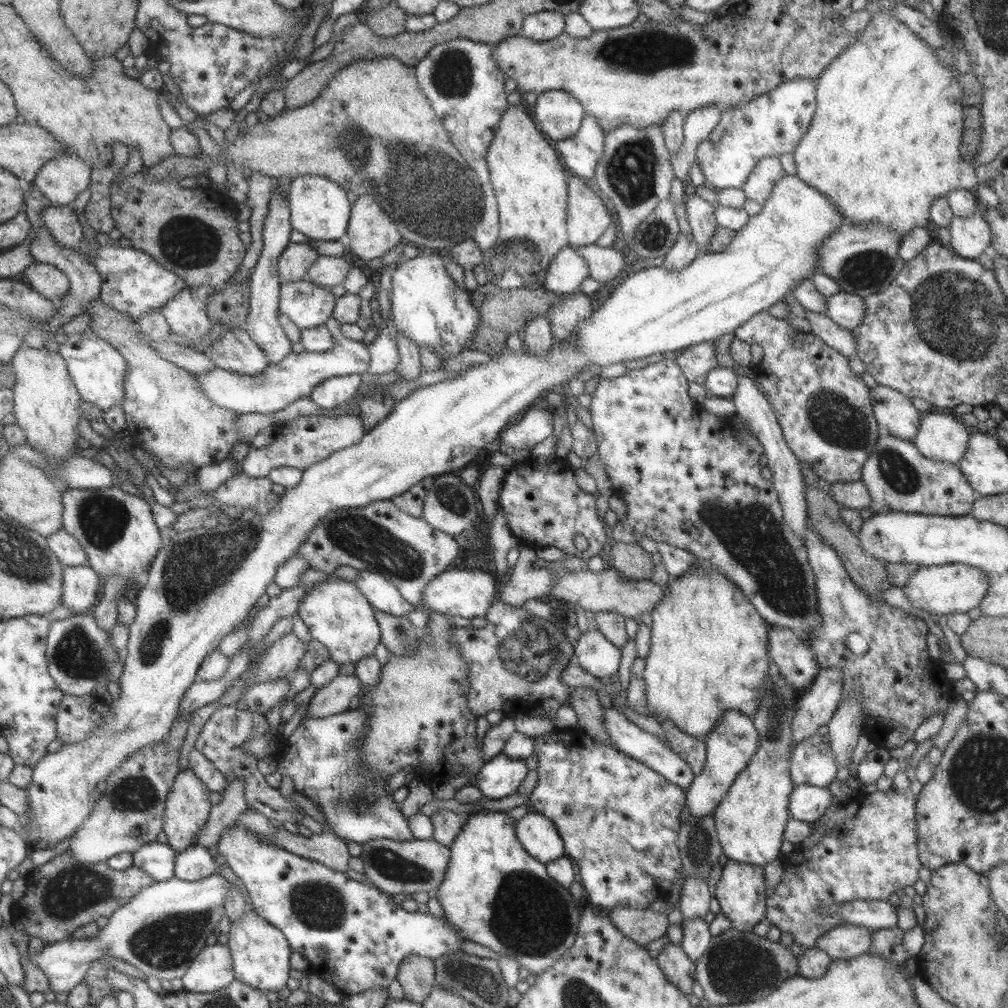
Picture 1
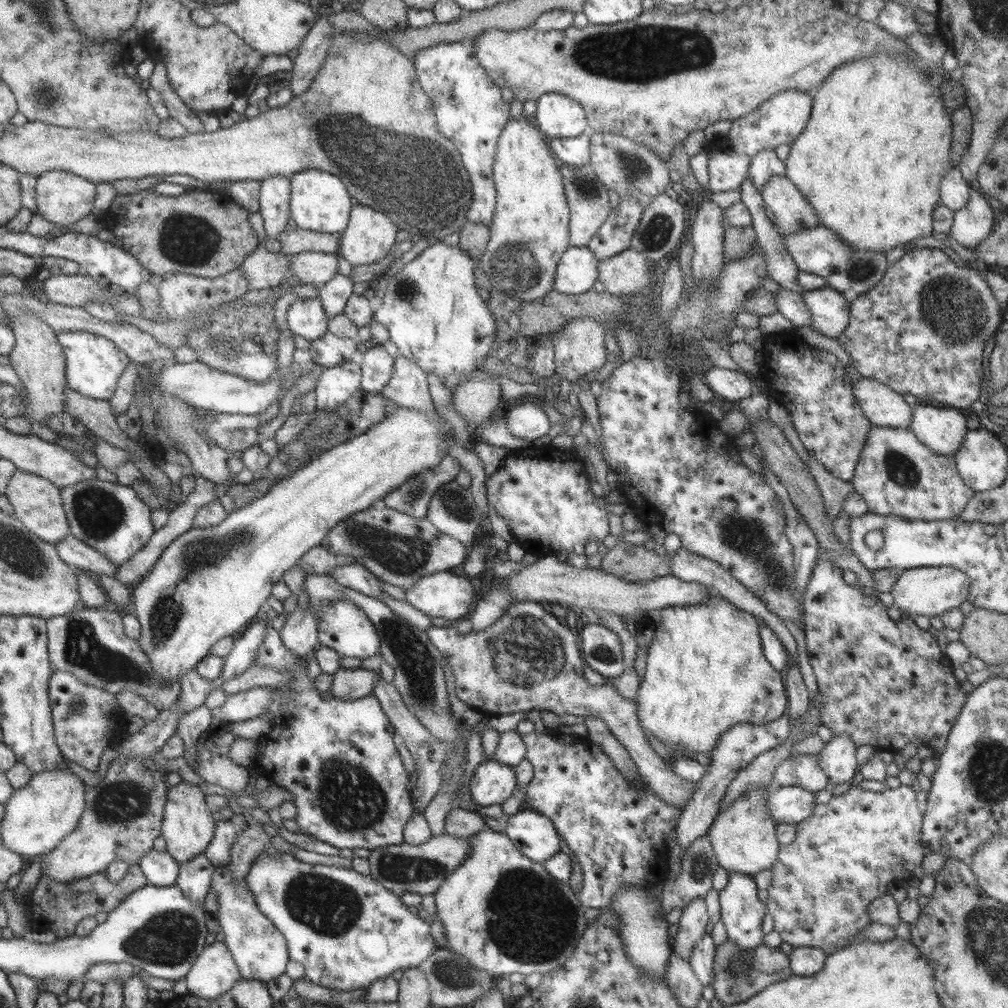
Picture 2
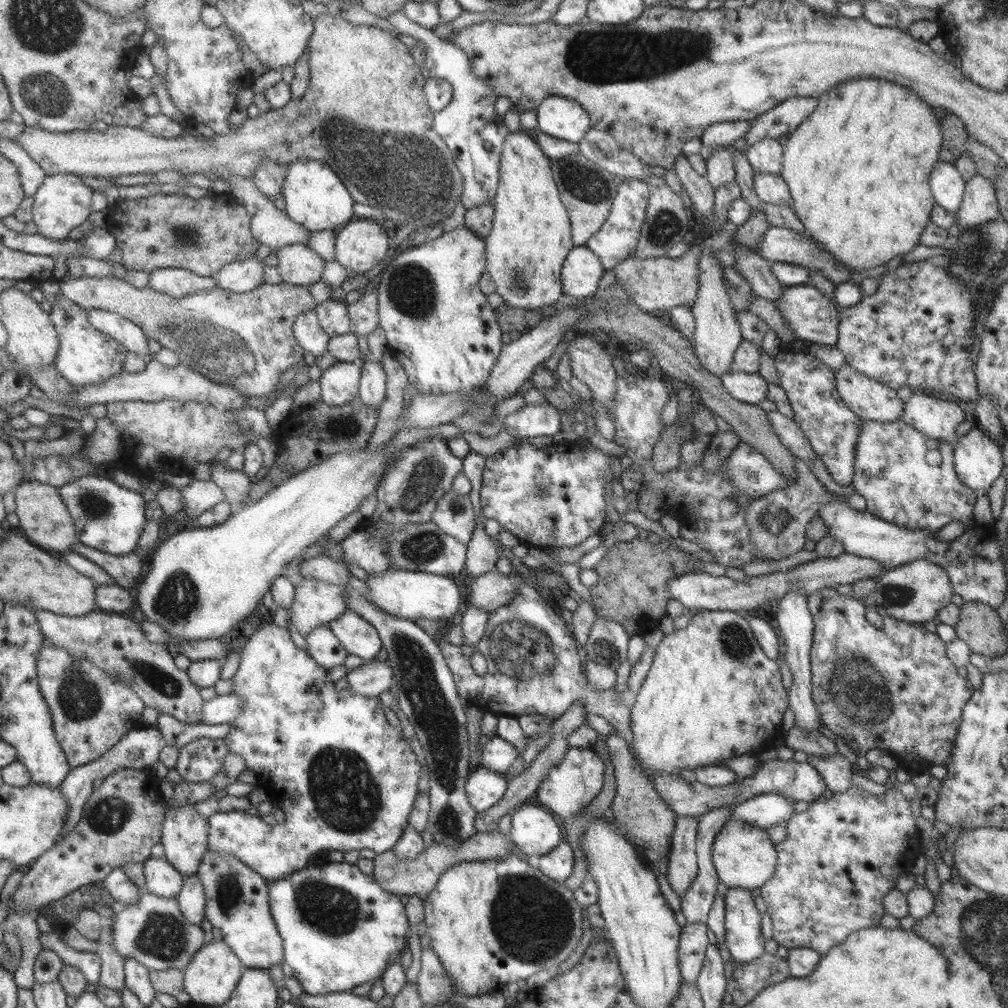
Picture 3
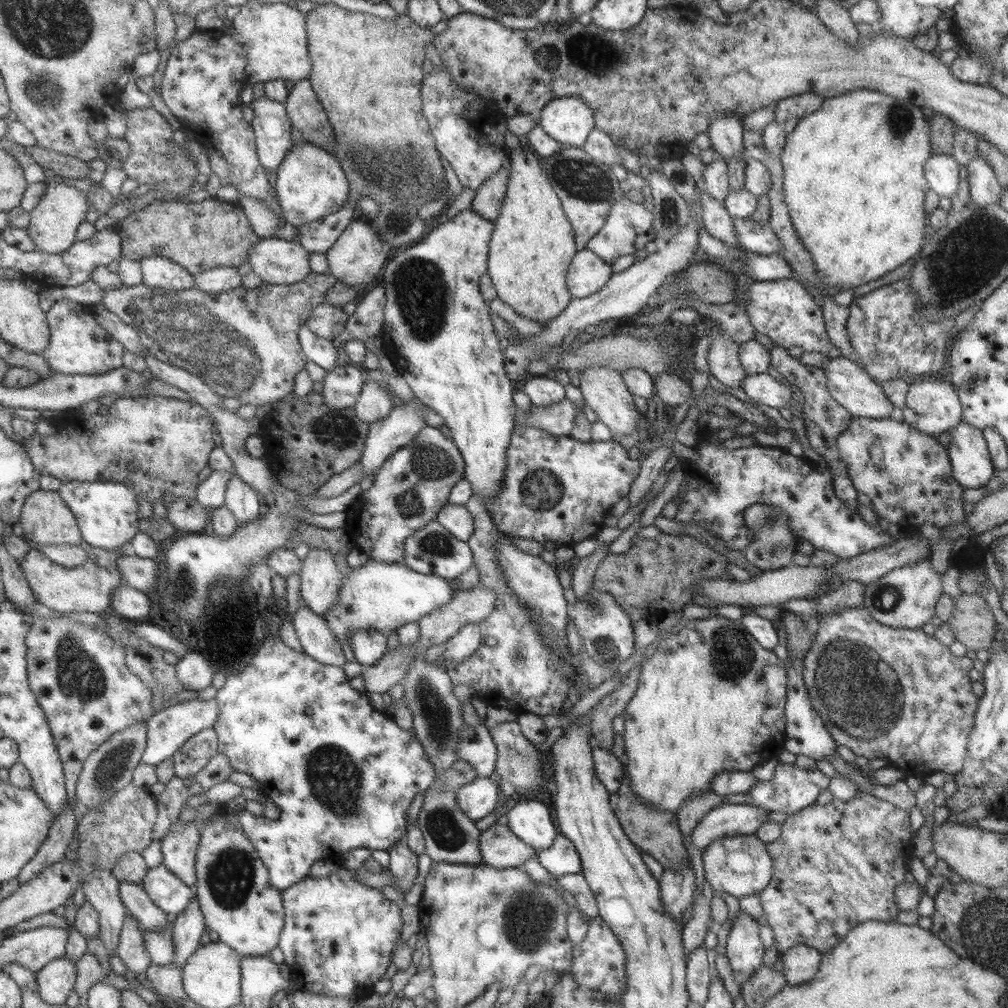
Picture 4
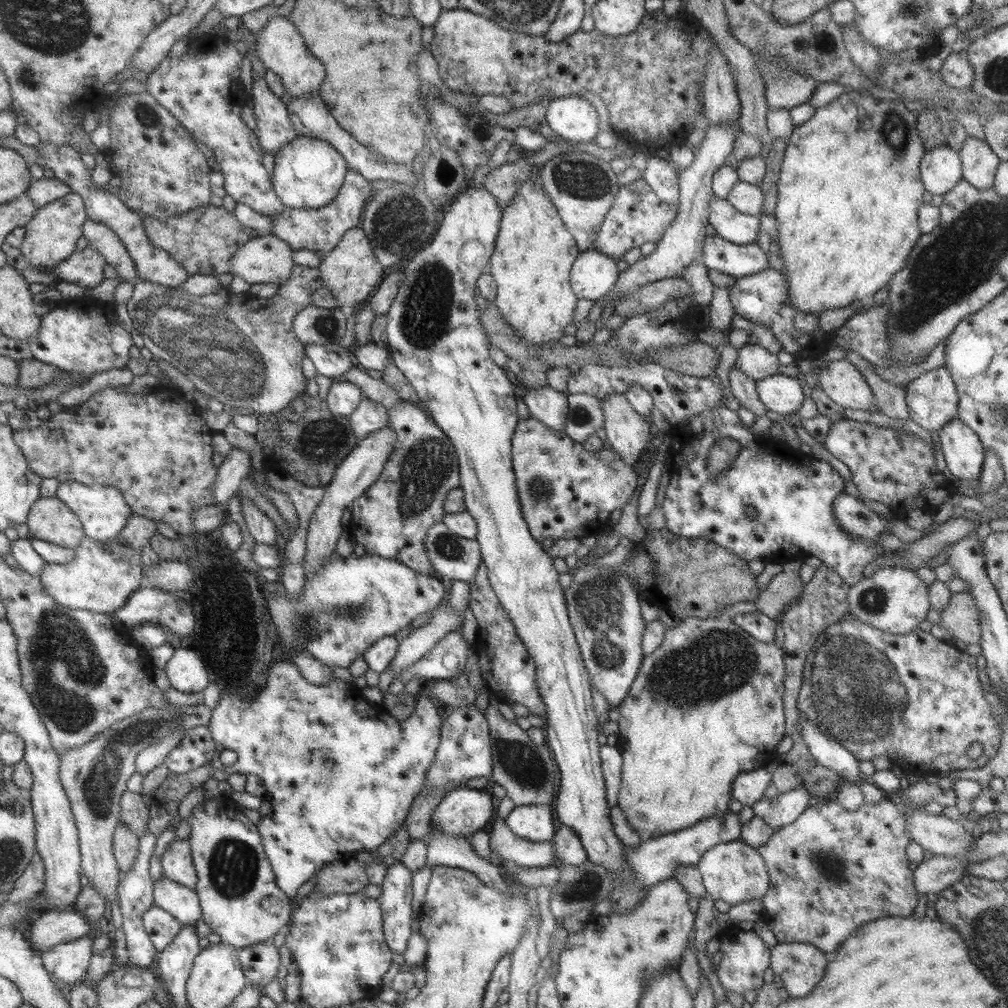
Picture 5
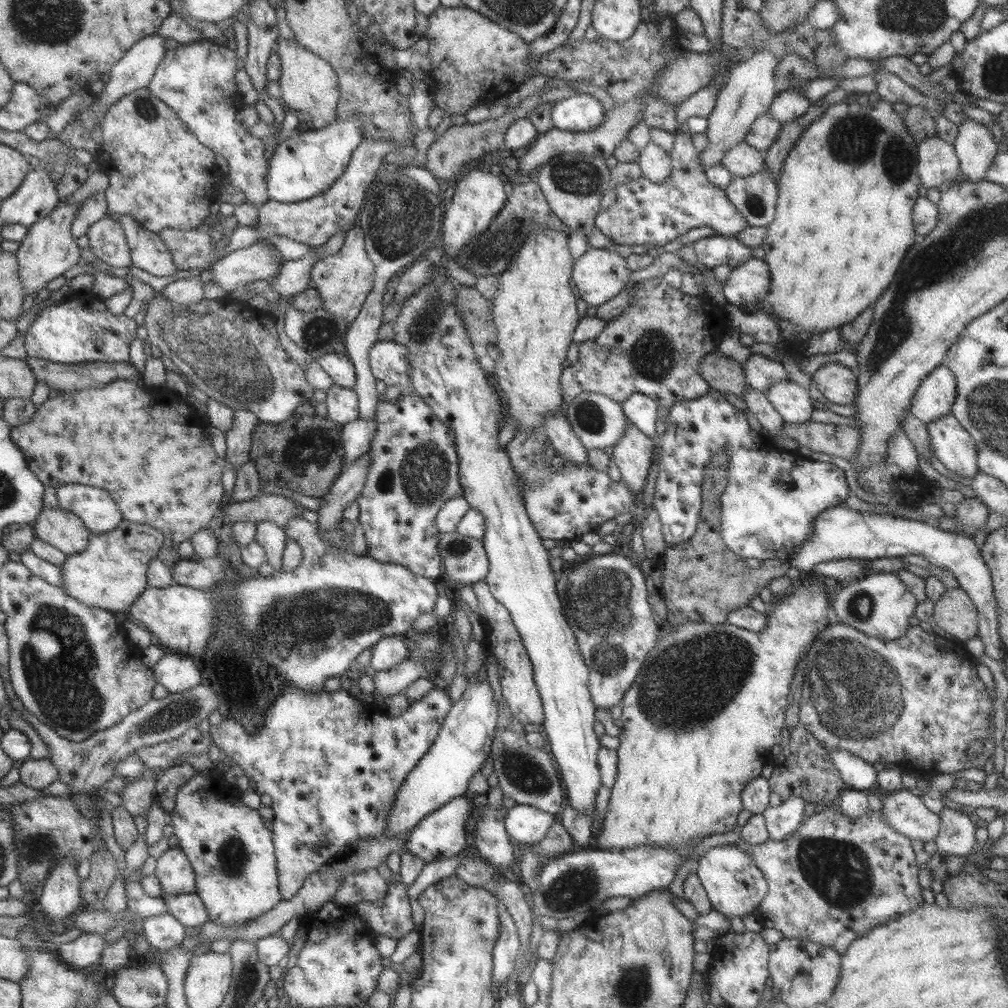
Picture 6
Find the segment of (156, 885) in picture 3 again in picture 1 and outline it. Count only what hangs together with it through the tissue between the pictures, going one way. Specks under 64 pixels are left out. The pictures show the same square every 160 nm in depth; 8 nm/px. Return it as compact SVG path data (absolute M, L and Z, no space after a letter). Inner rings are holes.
M141 844L132 852L132 865L144 870L153 880L161 882L174 876L176 852L167 844Z

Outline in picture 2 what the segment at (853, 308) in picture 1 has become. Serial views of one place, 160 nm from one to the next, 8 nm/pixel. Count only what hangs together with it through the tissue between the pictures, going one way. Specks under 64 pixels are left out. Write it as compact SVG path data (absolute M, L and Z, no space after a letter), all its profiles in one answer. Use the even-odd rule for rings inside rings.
M826 288L801 292L801 300L811 314L811 325L817 333L837 339L847 327L850 303L843 294Z

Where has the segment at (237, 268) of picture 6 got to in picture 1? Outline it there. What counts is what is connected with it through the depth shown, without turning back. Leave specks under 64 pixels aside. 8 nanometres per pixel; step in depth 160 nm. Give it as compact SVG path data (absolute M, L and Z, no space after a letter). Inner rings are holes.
M318 255L307 269L307 280L312 284L326 288L342 285L350 267L347 257Z

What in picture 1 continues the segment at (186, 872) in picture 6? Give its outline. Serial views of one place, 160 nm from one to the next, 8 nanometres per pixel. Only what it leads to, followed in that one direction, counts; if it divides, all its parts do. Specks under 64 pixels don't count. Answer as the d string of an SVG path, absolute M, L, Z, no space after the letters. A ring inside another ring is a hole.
M189 767L181 770L175 776L171 791L169 791L168 797L165 800L162 832L167 836L167 845L176 854L185 848L189 848L189 846L195 845L195 836L205 826L211 810L211 804L208 800L209 792L203 786L201 780L198 780L197 776L194 776Z

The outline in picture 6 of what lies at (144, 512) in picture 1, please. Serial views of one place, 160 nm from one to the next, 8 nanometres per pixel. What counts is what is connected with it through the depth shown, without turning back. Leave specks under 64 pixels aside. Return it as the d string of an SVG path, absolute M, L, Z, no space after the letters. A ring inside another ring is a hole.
M62 484L56 488L59 508L72 512L92 535L113 530L122 516L111 495L102 488Z

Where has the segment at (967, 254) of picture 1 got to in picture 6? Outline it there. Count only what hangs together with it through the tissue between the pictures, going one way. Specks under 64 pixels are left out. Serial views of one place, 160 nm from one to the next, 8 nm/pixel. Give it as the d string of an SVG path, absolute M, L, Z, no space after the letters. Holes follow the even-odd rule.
M966 118L958 125L952 146L958 158L960 172L966 180L985 179L985 173L998 150L989 129Z

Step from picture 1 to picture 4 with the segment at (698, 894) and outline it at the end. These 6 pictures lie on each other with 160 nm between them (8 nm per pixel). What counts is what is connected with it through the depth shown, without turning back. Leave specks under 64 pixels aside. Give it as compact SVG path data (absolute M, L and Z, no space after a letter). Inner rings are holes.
M698 944L686 956L685 984L691 1001L701 1005L708 999L709 968L705 959L705 945Z

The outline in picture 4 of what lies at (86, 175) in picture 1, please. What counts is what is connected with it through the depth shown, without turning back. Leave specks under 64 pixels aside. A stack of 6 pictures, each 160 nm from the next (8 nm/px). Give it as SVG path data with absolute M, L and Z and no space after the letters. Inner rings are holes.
M49 180L45 192L29 213L27 234L35 243L36 250L49 254L65 252L75 242L75 229L86 220L88 209L86 194L65 183Z

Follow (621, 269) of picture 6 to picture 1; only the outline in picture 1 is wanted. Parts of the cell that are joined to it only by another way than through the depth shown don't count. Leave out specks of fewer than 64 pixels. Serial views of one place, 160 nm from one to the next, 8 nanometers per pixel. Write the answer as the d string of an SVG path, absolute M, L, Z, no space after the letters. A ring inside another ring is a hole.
M568 246L558 250L558 253L549 261L542 286L555 295L569 295L579 291L579 285L588 276L585 261Z

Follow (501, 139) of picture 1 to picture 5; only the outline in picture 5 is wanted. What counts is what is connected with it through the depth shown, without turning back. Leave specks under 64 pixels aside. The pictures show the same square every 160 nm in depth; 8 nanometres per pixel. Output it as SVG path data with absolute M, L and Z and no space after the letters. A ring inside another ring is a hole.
M535 176L519 185L515 196L502 210L488 272L496 285L492 302L515 334L531 348L555 348L565 327L573 322L577 298L569 283L570 268L580 253L576 242L557 214L551 197Z

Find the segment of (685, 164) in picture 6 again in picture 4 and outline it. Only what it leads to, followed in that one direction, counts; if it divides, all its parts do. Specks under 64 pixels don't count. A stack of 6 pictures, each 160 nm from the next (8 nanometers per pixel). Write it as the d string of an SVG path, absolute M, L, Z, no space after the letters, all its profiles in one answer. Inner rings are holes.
M627 172L625 179L618 182L619 190L629 192L629 190L639 190L643 200L632 202L622 196L617 199L609 209L603 226L587 241L586 248L594 252L603 262L611 265L619 256L625 254L641 252L645 244L653 241L653 231L651 228L652 202L653 198L649 193L648 181L638 174ZM732 218L738 241L745 251L767 256L780 254L781 243L767 223L759 223L747 218Z

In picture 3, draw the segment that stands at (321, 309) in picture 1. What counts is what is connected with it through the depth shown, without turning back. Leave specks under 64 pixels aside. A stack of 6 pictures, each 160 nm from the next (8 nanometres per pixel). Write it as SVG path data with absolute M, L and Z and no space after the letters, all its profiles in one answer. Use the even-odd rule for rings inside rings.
M314 310L295 316L292 332L301 349L313 357L317 358L327 352L328 335L321 330Z

